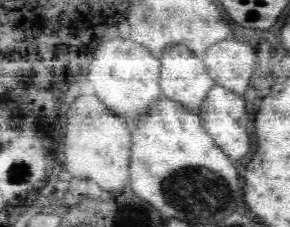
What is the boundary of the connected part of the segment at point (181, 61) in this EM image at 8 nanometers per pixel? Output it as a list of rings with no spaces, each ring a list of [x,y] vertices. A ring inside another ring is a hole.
[[[183,42],[168,43],[168,46],[162,50],[162,56],[160,56],[159,70],[161,92],[174,98],[174,100],[186,103],[190,109],[199,112],[199,104],[202,102],[203,96],[209,91],[211,84],[215,82],[199,55]]]

